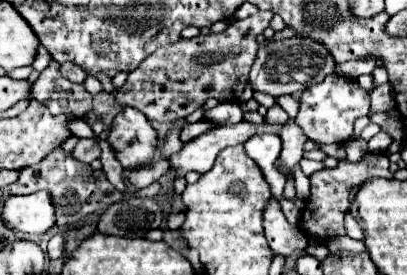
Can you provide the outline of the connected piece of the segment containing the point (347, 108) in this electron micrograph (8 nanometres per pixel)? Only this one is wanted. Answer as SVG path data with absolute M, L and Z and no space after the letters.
M332 73L326 81L318 85L310 85L310 89L302 91L300 111L296 115L296 125L318 143L340 143L350 139L354 121L370 111L370 97L364 89L358 87L358 81L352 77Z

